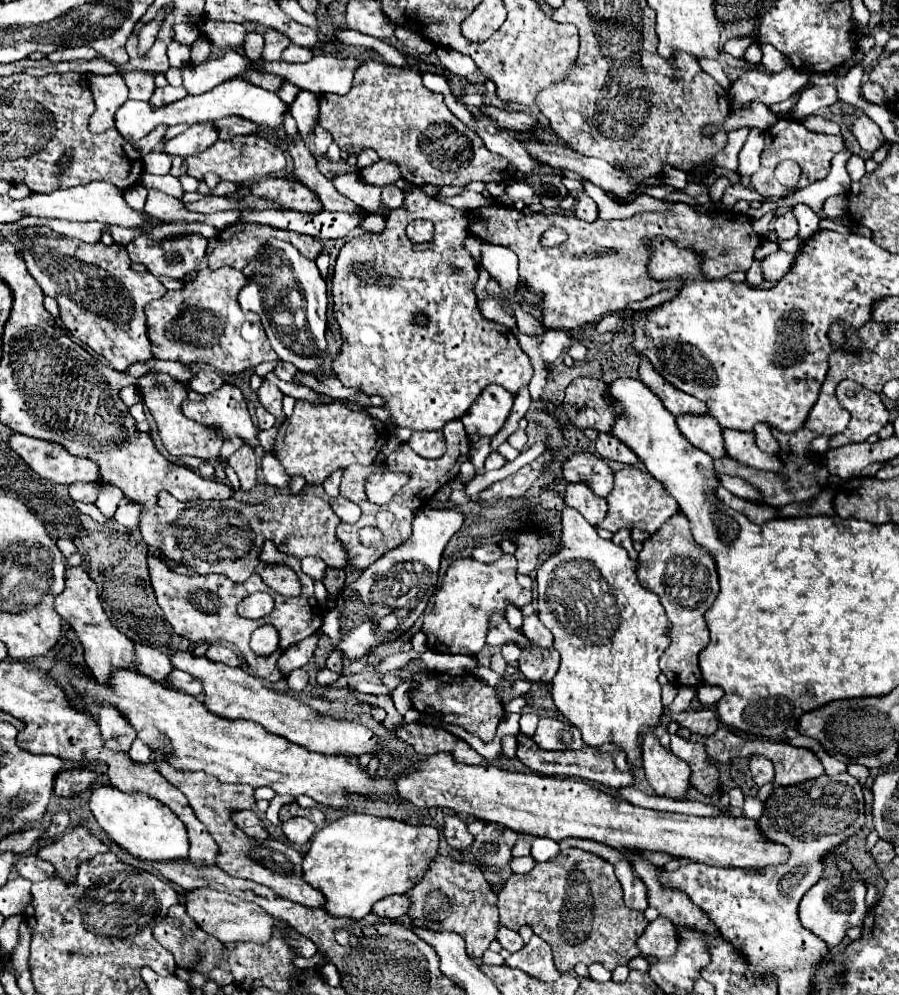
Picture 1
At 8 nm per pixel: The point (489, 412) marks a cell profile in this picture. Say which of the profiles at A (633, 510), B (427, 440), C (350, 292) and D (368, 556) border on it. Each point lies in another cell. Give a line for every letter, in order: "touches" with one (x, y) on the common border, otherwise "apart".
A: apart
B: apart
C: touches (482, 390)
D: touches (463, 426)

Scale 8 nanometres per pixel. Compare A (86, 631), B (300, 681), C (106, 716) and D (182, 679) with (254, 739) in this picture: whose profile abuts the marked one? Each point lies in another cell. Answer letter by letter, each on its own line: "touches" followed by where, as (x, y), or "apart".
A: touches (110, 677)
B: apart
C: touches (122, 714)
D: touches (188, 693)

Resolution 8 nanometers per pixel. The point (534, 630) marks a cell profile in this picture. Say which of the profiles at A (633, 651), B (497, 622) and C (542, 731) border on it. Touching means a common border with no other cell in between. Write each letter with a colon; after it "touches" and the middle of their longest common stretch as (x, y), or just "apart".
A: touches (546, 628)
B: touches (524, 635)
C: apart

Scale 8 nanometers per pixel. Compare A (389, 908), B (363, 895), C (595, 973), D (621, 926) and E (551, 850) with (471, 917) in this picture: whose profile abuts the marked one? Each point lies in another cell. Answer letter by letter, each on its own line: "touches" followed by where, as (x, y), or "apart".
A: touches (409, 902)
B: touches (423, 876)
C: apart
D: touches (498, 911)
E: apart

